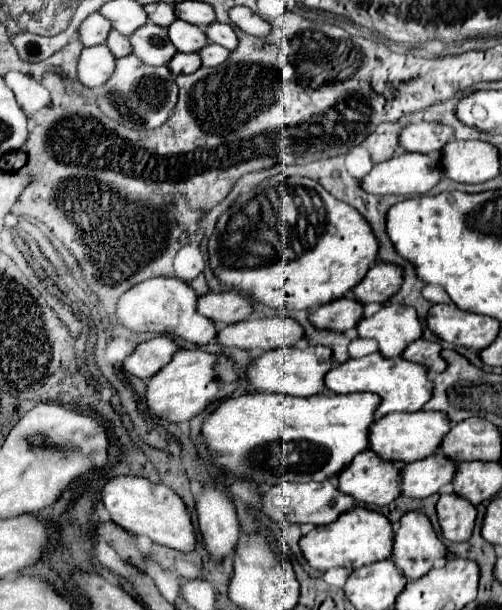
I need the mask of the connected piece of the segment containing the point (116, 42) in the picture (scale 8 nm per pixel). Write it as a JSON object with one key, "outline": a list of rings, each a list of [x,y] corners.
{"outline":[[[111,30],[109,32],[109,38],[107,38],[105,44],[109,46],[109,50],[113,52],[115,58],[129,56],[133,52],[133,46],[129,44],[129,38],[127,36],[121,36],[121,32],[117,32],[117,30]]]}

